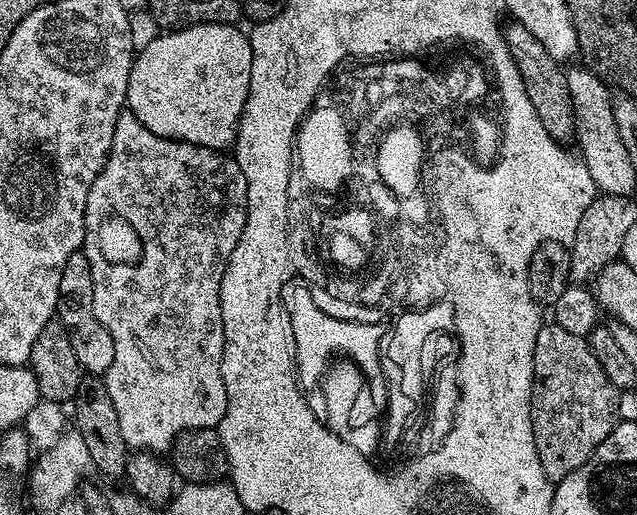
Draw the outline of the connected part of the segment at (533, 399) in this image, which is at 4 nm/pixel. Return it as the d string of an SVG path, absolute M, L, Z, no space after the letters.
M554 321L545 327L538 326L535 337L535 353L531 357L531 394L529 396L529 418L533 422L533 440L539 453L539 461L543 465L543 473L547 473L550 481L560 481L567 477L579 465L583 465L595 453L597 446L617 426L617 396L619 392L611 381L607 381L607 373L603 373L603 365L595 361L595 353L591 353L589 340L583 336L561 328Z

